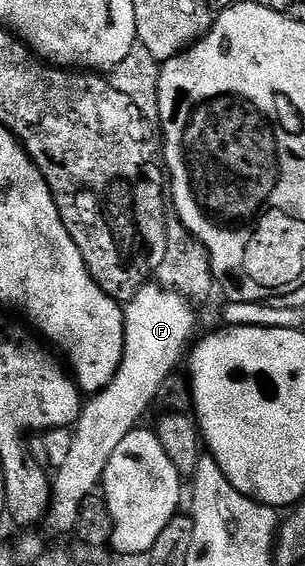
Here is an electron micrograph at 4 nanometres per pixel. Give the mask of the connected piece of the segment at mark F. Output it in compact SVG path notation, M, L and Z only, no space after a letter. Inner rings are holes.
M158 284L142 286L131 297L131 301L126 303L123 312L123 359L117 376L84 405L79 421L73 427L75 435L71 438L71 447L63 463L58 463L59 471L53 474L49 511L49 523L53 529L63 534L71 534L76 529L82 501L100 489L109 456L113 456L121 440L125 440L125 436L129 436L129 432L142 423L139 421L143 413L151 405L156 405L165 380L176 373L175 369L182 358L184 361L185 351L192 341L191 333L195 330L194 309L196 307L183 295L174 290L165 290Z

